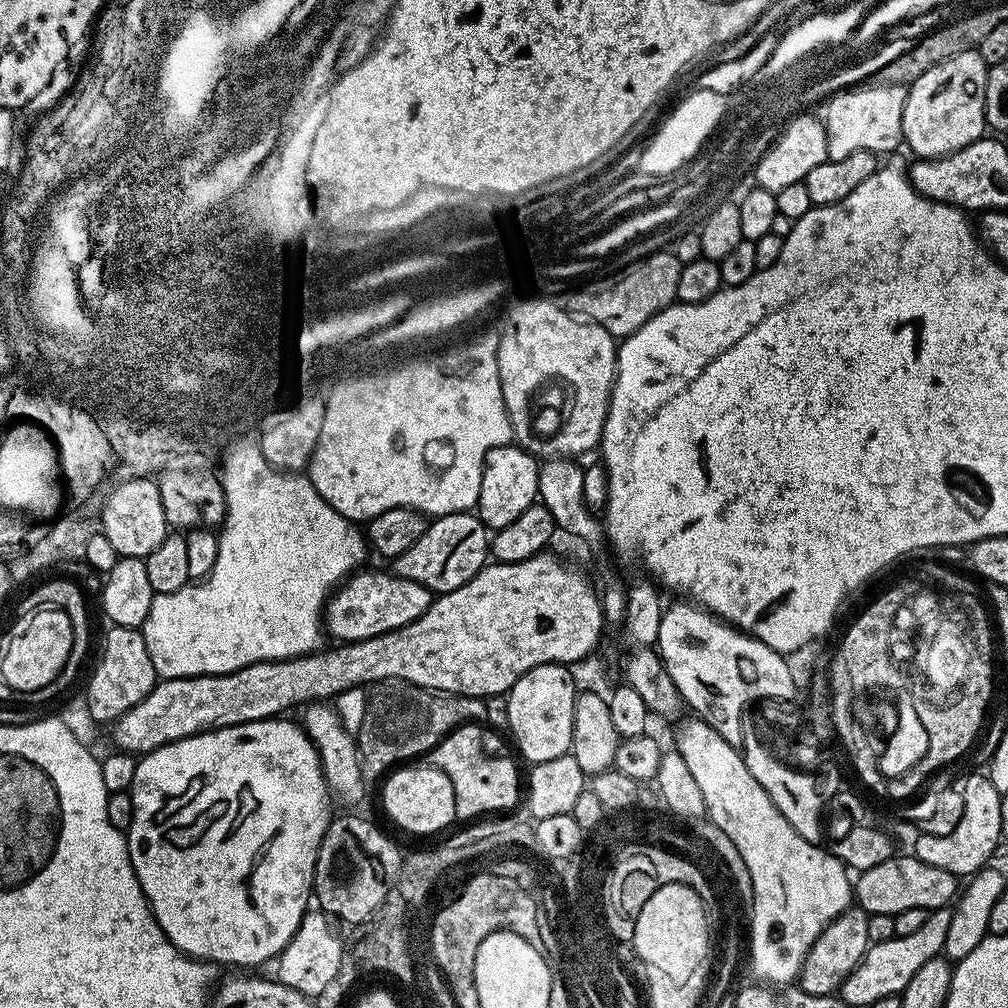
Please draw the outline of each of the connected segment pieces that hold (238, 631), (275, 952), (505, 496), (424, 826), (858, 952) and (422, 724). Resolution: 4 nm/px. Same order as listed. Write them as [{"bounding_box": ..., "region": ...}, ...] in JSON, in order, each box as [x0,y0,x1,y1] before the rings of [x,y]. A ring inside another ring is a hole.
[{"bounding_box":[142,443,370,680],"region":[[[233,443],[223,453],[224,465],[221,463],[218,468],[220,484],[224,487],[226,498],[226,514],[218,532],[218,559],[214,561],[214,570],[210,570],[206,579],[190,582],[182,590],[174,590],[170,594],[156,594],[152,597],[150,614],[146,614],[142,631],[146,650],[150,654],[150,662],[154,666],[157,677],[173,680],[183,676],[221,676],[263,660],[291,660],[293,656],[306,656],[310,652],[317,651],[321,647],[322,617],[329,596],[363,565],[360,563],[367,558],[368,552],[370,553],[370,544],[361,525],[338,514],[338,510],[334,510],[334,506],[330,506],[330,502],[326,502],[326,498],[318,494],[318,490],[307,475],[281,472],[273,464],[266,462],[262,450],[255,443],[240,443]]]},{"bounding_box":[126,718,334,970],"region":[[[288,718],[255,720],[249,724],[239,724],[238,726],[230,726],[229,728],[215,728],[213,732],[200,732],[197,736],[187,736],[173,744],[167,744],[161,748],[155,748],[153,752],[145,752],[139,757],[139,759],[137,759],[134,782],[130,789],[132,801],[134,802],[134,818],[130,822],[130,826],[126,833],[128,837],[128,857],[134,866],[134,874],[138,878],[140,889],[144,892],[144,899],[147,900],[149,906],[152,907],[152,917],[155,918],[156,924],[162,926],[164,937],[166,937],[179,952],[183,952],[184,955],[189,958],[211,962],[216,966],[219,966],[219,964],[237,964],[237,966],[240,967],[237,969],[240,970],[255,969],[252,968],[255,964],[264,964],[267,960],[272,962],[277,959],[284,947],[286,947],[290,940],[294,938],[295,932],[299,930],[299,924],[302,922],[304,913],[309,911],[310,897],[313,895],[314,881],[316,879],[316,859],[318,858],[318,850],[320,849],[320,843],[326,834],[328,825],[333,819],[334,811],[332,812],[331,806],[328,805],[328,800],[330,801],[330,793],[328,790],[328,783],[324,777],[324,771],[320,765],[320,755],[318,754],[318,750],[314,745],[312,745],[312,740],[308,737],[308,733],[304,731],[303,727],[301,727],[297,721],[295,724],[292,720],[284,719]]]},{"bounding_box":[475,443,540,530],"region":[[[515,443],[503,444],[490,450],[484,459],[480,493],[475,506],[480,521],[489,530],[499,530],[510,526],[510,522],[514,522],[514,518],[518,518],[518,514],[522,514],[522,510],[537,503],[536,487],[539,473],[540,464],[537,457],[531,451],[525,450]]]},{"bounding_box":[383,766,456,836],"region":[[[416,766],[397,767],[383,781],[383,784],[385,783],[384,808],[388,811],[389,818],[398,827],[405,828],[406,831],[413,832],[416,836],[428,836],[431,832],[442,831],[448,823],[456,820],[454,786],[450,786],[450,778],[446,778],[442,770],[431,766],[412,767]]]},{"bounding_box":[798,906,869,996],"region":[[[850,906],[842,915],[836,916],[818,934],[812,948],[806,954],[806,958],[800,967],[798,987],[806,994],[815,996],[831,996],[839,993],[844,980],[858,966],[860,959],[868,949],[868,925],[869,913],[859,906]]]},{"bounding_box":[358,680,487,782],"region":[[[388,680],[382,688],[373,683],[366,695],[368,701],[358,733],[358,751],[360,769],[368,782],[379,781],[389,770],[415,761],[412,760],[415,756],[423,757],[431,752],[453,728],[484,722],[487,718],[483,699],[459,696],[453,692],[437,692],[434,688],[419,688],[417,684],[405,680],[396,680],[396,688],[390,688]]]}]

